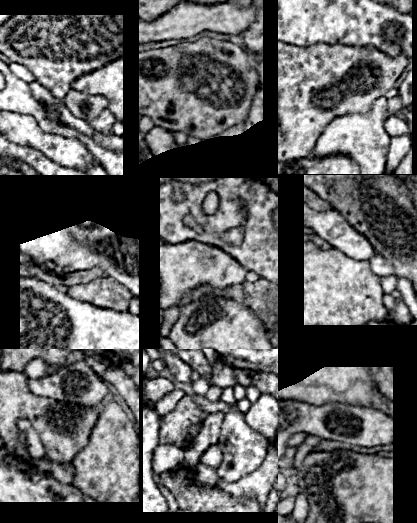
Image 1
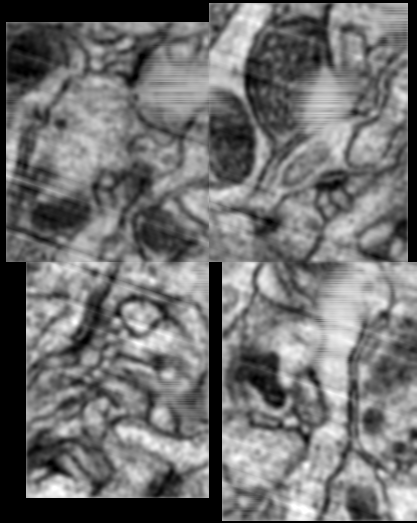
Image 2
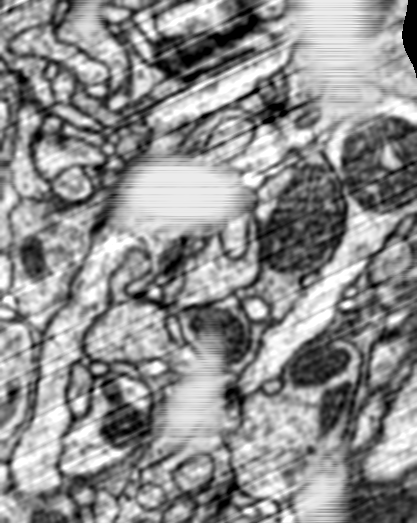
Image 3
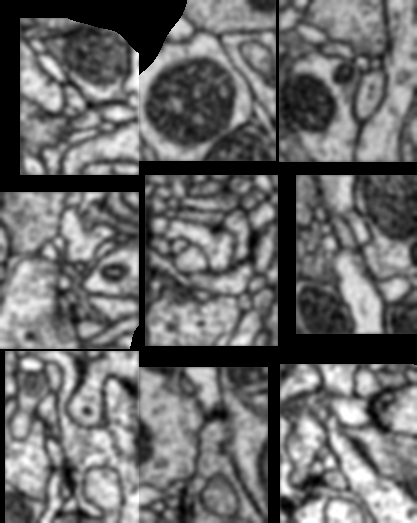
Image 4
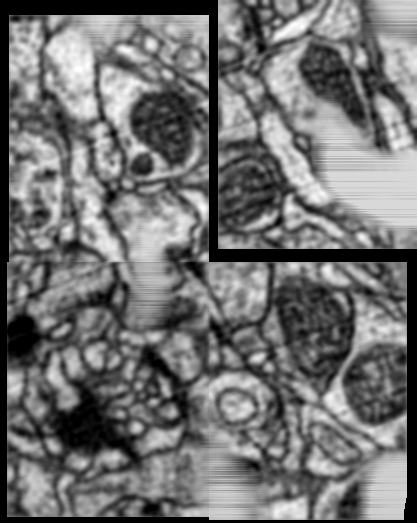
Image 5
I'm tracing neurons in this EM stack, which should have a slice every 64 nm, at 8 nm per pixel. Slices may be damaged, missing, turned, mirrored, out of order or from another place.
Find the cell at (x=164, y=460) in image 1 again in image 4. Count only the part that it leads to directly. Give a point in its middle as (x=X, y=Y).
(x=240, y=185)

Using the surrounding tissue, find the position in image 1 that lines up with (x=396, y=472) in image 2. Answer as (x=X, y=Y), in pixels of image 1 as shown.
(x=394, y=109)

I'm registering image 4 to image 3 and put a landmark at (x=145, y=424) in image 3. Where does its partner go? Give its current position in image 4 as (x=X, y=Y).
(x=296, y=92)

